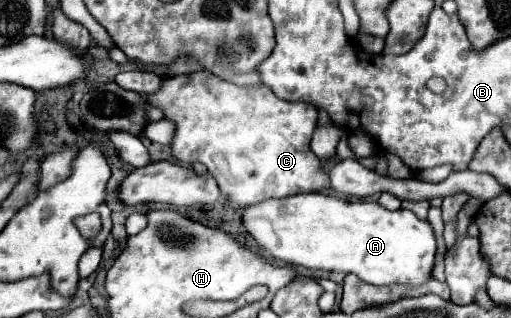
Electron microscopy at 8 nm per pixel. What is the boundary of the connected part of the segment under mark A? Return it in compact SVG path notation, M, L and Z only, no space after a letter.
M303 193L251 205L243 215L243 223L247 233L255 239L257 247L277 261L307 269L355 273L365 283L377 287L393 283L421 285L431 275L435 265L437 241L431 225L411 211L389 211L379 203L349 203L323 193Z

